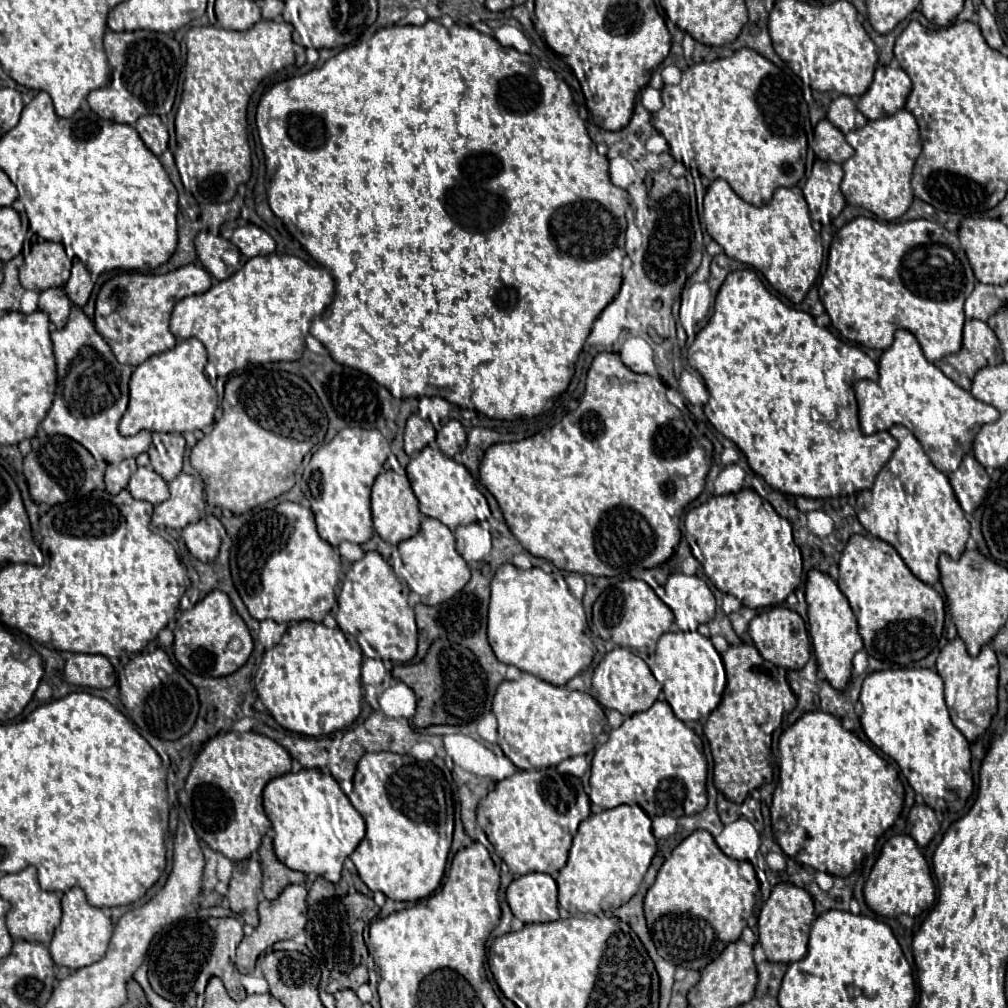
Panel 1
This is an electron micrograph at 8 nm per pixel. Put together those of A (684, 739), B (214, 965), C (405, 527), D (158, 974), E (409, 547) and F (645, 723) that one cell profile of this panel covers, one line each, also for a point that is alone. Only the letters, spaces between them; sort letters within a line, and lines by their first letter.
A F
B D
C
E

